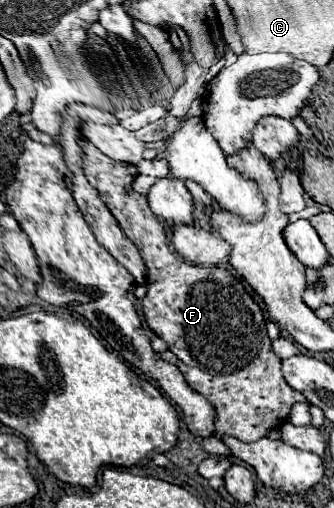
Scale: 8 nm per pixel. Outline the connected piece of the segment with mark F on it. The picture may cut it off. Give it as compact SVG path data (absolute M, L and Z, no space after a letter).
M78 135L78 143L84 155L84 173L92 187L98 189L102 201L112 211L112 215L122 225L124 233L138 247L144 263L146 263L146 287L148 293L142 299L142 311L148 327L168 343L168 349L178 357L178 369L182 371L186 383L202 393L216 407L216 437L232 435L244 443L258 441L268 431L278 429L288 421L290 407L294 403L306 401L302 393L292 389L280 371L280 357L272 351L272 341L266 333L266 321L262 309L250 297L240 279L236 279L230 271L220 267L200 267L184 261L176 253L170 251L170 243L166 239L162 223L150 211L144 195L132 189L132 181L138 175L134 165L114 161L98 151L86 137Z

